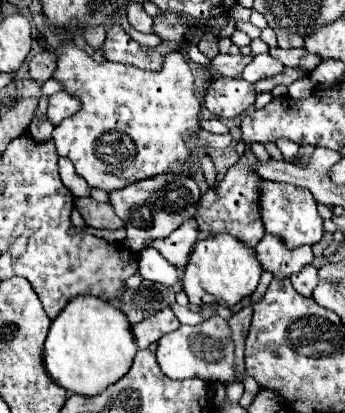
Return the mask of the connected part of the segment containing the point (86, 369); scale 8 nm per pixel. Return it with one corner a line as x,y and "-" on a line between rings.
79,296
65,306
57,320
53,320
43,346
43,362
49,376
69,394
97,396
97,392
103,392
109,384
125,376
135,352
137,344
127,316
107,300

